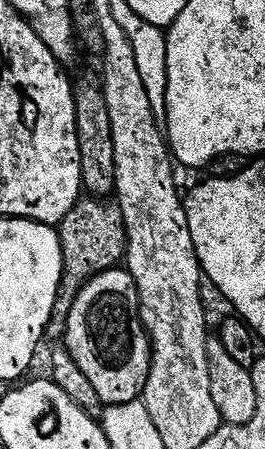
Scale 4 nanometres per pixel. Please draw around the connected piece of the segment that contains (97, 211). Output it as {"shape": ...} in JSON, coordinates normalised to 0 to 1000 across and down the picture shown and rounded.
{"shape":[[[313,437],[275,465],[219,497],[238,572],[238,612],[215,641],[223,673],[264,677],[298,657],[298,641],[332,619],[385,601],[445,595],[479,563],[479,510],[445,457],[404,452],[358,437]]]}

